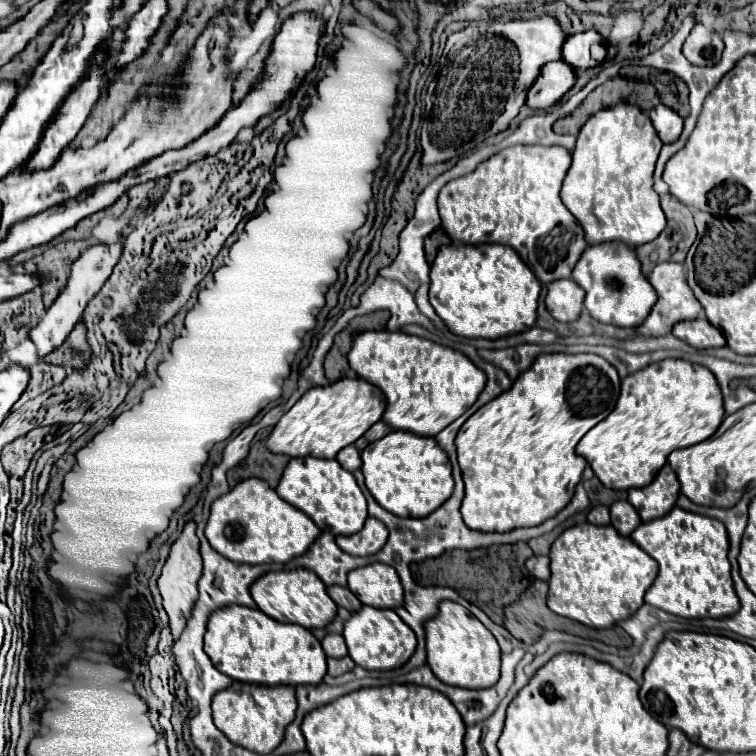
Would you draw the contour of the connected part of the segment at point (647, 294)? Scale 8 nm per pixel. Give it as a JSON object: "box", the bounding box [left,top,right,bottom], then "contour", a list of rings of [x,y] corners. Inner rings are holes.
{"box":[572,242,656,328],"contour":[[[602,242],[588,246],[576,262],[572,278],[586,292],[584,306],[588,308],[590,316],[604,324],[620,328],[638,328],[652,310],[652,304],[656,304],[656,290],[642,274],[640,260],[634,248],[624,242]]]}

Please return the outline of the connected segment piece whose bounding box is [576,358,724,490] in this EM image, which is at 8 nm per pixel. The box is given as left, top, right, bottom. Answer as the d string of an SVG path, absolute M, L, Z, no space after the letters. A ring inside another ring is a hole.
M666 358L622 380L622 392L614 412L610 412L600 424L596 424L592 430L588 430L582 436L582 440L576 446L576 452L588 460L594 474L600 478L600 482L606 488L614 488L614 490L640 488L644 484L650 484L656 478L656 472L664 466L672 450L692 446L696 442L710 438L722 420L724 420L722 394L712 372L688 360Z

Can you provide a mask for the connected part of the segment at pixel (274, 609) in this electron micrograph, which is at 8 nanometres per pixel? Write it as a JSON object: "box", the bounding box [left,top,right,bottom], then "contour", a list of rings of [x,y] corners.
{"box":[250,568,336,630],"contour":[[[306,568],[268,572],[250,586],[250,594],[256,606],[270,618],[278,622],[300,624],[308,630],[324,628],[336,616],[336,604],[332,604],[332,598],[326,594],[324,582],[314,572],[308,572]]]}

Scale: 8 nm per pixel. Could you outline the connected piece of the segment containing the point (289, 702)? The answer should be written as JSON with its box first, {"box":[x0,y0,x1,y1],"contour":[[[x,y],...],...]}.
{"box":[212,682,296,754],"contour":[[[232,682],[232,686],[220,690],[212,698],[214,724],[238,746],[244,746],[258,754],[270,754],[284,738],[286,726],[294,720],[296,694],[294,686],[256,686]]]}

